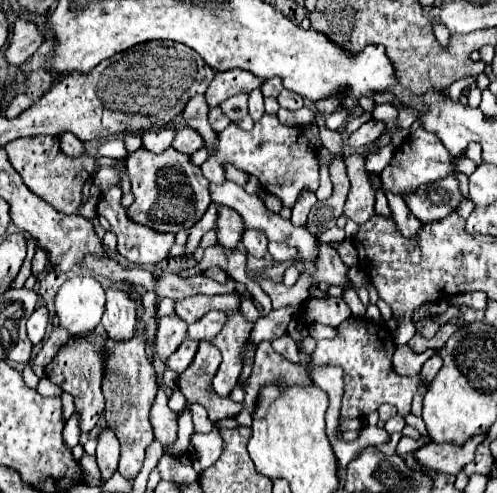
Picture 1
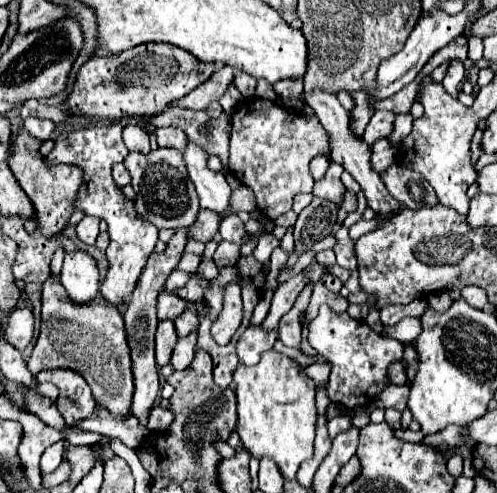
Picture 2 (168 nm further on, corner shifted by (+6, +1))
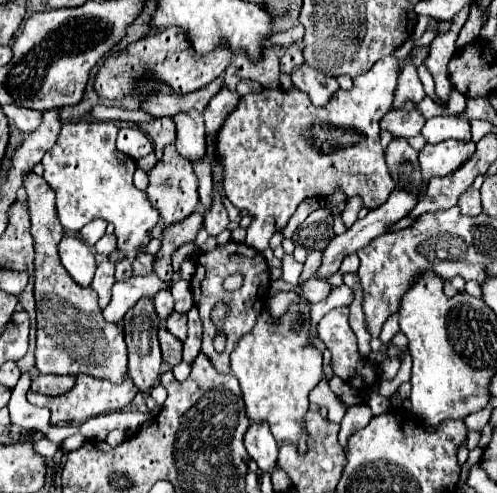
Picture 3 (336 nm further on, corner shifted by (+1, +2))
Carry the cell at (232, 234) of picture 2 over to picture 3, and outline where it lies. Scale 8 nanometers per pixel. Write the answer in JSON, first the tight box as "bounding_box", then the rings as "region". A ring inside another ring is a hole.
{"bounding_box":[205,189,229,237],"region":[[[213,189],[213,207],[209,213],[205,213],[205,229],[217,237],[221,231],[225,231],[229,227],[229,215],[221,203],[219,193]]]}

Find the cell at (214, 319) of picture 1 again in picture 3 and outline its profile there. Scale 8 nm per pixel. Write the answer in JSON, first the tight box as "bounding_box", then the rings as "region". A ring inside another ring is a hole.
{"bounding_box":[165,311,187,339],"region":[[[173,311],[169,315],[169,319],[165,321],[165,327],[177,337],[177,339],[187,339],[187,315],[185,313],[177,313]]]}

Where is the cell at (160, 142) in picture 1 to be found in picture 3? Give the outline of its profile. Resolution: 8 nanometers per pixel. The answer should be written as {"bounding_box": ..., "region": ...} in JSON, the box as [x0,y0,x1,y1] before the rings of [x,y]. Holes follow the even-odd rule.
{"bounding_box":[117,125,153,161],"region":[[[137,125],[121,127],[117,135],[117,145],[123,153],[129,153],[135,161],[153,153],[153,143],[147,139],[147,135]]]}

